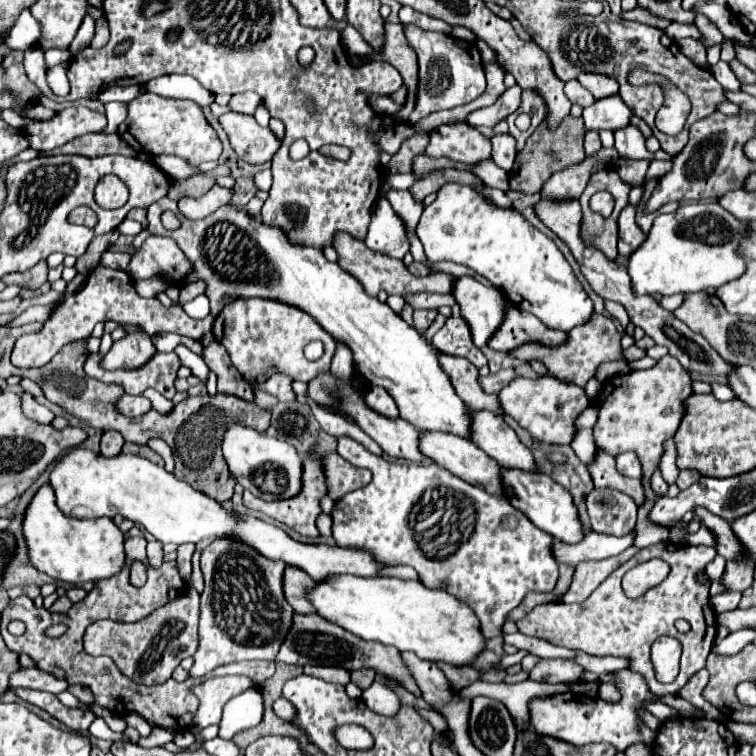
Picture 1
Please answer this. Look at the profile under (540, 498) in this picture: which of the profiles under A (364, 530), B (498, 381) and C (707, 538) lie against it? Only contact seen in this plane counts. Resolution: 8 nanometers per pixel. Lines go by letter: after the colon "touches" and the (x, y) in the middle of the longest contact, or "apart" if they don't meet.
A: touches (530, 519)
B: apart
C: apart

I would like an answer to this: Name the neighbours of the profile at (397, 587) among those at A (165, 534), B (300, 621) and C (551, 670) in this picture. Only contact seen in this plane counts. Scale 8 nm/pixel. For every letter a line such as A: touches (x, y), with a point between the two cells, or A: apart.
A: touches (346, 575)
B: touches (357, 634)
C: apart

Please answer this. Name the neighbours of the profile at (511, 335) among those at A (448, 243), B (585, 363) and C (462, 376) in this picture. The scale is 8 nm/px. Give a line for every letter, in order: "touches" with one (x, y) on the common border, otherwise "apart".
A: touches (537, 318)
B: touches (541, 345)
C: apart

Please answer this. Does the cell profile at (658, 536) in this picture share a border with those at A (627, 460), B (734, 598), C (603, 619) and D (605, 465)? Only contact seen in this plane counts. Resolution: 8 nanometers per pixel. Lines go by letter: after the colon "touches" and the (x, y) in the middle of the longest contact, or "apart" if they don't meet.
A: touches (638, 460)
B: apart
C: touches (653, 544)
D: touches (644, 493)

